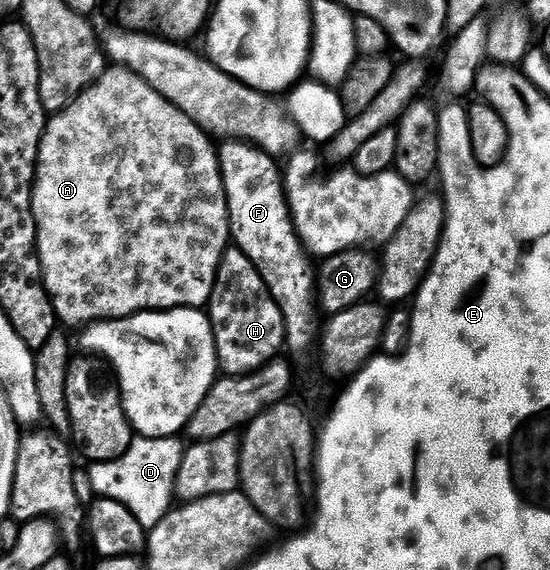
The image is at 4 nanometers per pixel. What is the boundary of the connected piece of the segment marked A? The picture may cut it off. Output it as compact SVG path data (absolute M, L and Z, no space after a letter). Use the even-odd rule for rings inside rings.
M108 68L100 77L94 86L84 91L82 95L82 103L92 114L72 114L73 112L61 112L51 115L47 119L44 127L44 139L40 141L40 155L36 161L36 181L32 187L32 215L36 221L36 249L35 253L40 259L40 270L44 274L44 286L48 290L48 297L52 300L52 307L56 310L56 317L61 323L64 322L68 326L77 326L83 328L94 322L103 322L114 318L131 318L134 314L142 314L145 312L159 312L161 310L179 310L181 308L204 308L207 307L212 289L216 283L216 273L220 271L220 261L225 250L230 246L230 231L228 229L228 201L226 200L226 192L224 191L224 181L220 175L220 159L218 157L217 147L212 146L212 142L208 139L209 135L202 129L198 123L188 115L184 115L174 104L167 102L154 88L147 85L143 79L137 77L131 70L125 68ZM120 105L122 109L117 114L112 114L111 106Z

